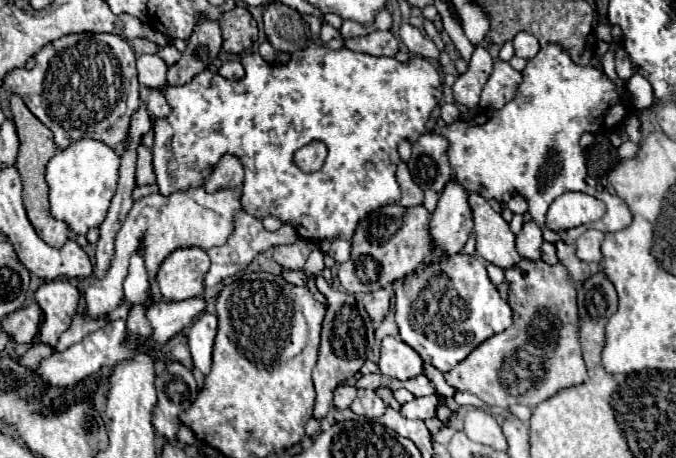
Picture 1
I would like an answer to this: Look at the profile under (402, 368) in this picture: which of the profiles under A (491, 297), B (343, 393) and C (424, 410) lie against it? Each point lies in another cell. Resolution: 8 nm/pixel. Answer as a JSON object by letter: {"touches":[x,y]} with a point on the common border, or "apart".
{"A":{"touches":[412,349]},"B":"apart","C":"apart"}

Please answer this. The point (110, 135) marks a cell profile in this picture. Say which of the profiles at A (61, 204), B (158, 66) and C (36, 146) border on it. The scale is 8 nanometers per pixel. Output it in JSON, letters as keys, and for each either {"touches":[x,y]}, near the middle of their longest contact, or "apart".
{"A":{"touches":[92,139]},"B":{"touches":[136,70]},"C":{"touches":[37,118]}}

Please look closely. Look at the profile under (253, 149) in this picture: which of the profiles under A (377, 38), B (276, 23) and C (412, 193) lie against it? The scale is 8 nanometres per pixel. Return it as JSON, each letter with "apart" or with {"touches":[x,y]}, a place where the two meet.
{"A":{"touches":[368,53]},"B":{"touches":[301,48]},"C":{"touches":[397,182]}}

